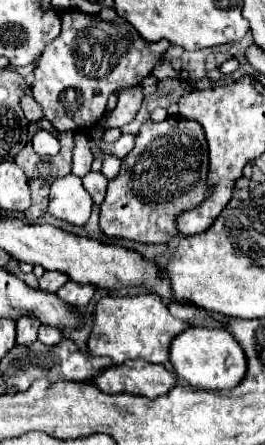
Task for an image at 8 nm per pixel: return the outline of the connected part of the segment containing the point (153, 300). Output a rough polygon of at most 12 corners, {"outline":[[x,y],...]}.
{"outline":[[157,293],[103,297],[87,349],[115,365],[175,371],[171,341],[191,325]]}

